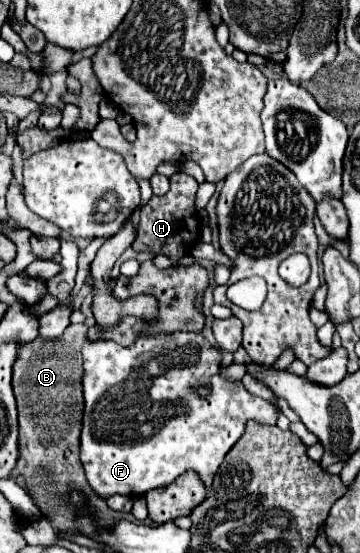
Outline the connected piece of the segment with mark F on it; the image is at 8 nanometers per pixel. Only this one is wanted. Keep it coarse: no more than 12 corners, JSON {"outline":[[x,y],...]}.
{"outline":[[202,334],[84,346],[96,494],[210,486],[246,420]]}

